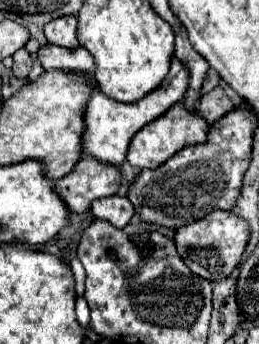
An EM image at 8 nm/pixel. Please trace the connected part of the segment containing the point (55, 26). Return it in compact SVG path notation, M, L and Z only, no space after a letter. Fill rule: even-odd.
M65 16L59 20L51 20L45 26L45 38L49 44L55 46L65 46L65 48L77 48L77 36L75 36L75 28L77 28L77 18L75 16Z

